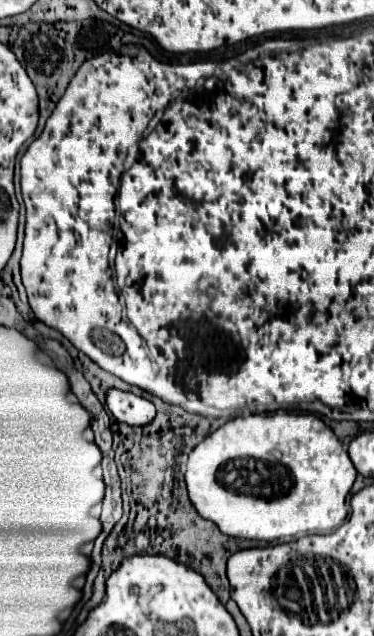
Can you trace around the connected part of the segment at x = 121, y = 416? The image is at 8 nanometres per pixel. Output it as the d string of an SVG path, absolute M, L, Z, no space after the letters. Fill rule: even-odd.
M116 388L106 390L106 406L118 422L126 422L130 426L144 426L156 416L156 408L150 400Z

